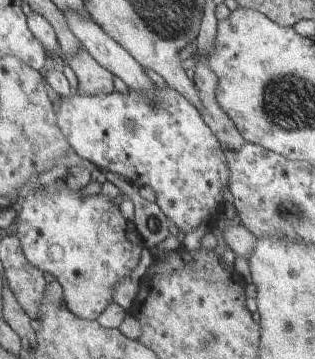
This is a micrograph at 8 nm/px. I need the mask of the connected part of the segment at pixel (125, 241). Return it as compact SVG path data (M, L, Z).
M58 179L49 188L38 187L25 202L18 207L16 216L17 236L23 246L25 258L44 274L52 274L55 281L64 289L64 302L71 312L81 319L97 321L108 307L112 306L114 286L126 276L131 276L139 264L143 246L138 230L127 228L119 206L101 193L96 196L83 196L80 191L71 192L69 183Z

